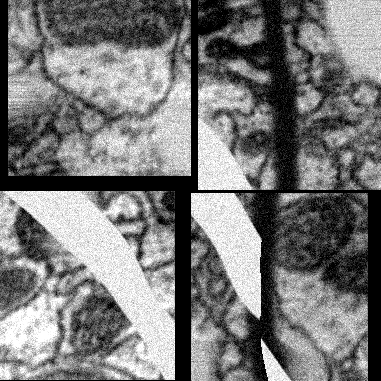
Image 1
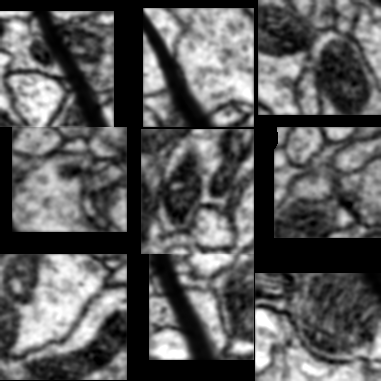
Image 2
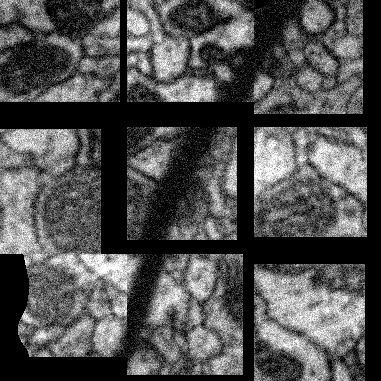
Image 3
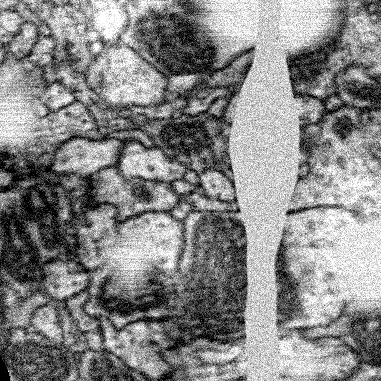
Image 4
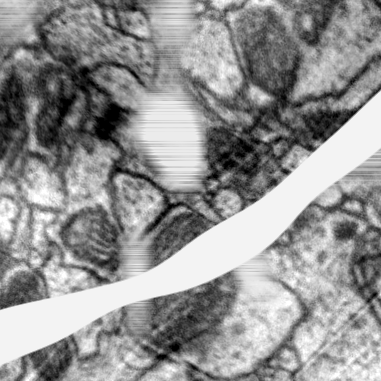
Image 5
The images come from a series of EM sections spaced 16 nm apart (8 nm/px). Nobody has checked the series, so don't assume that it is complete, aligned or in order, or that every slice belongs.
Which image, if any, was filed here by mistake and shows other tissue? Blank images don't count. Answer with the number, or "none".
none

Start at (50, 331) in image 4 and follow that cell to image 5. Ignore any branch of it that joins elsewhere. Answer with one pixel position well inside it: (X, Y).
(4, 211)

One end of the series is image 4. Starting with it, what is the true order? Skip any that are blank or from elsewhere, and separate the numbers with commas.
4, 5, 2, 3, 1

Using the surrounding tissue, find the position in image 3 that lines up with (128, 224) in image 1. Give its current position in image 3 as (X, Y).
(137, 40)

